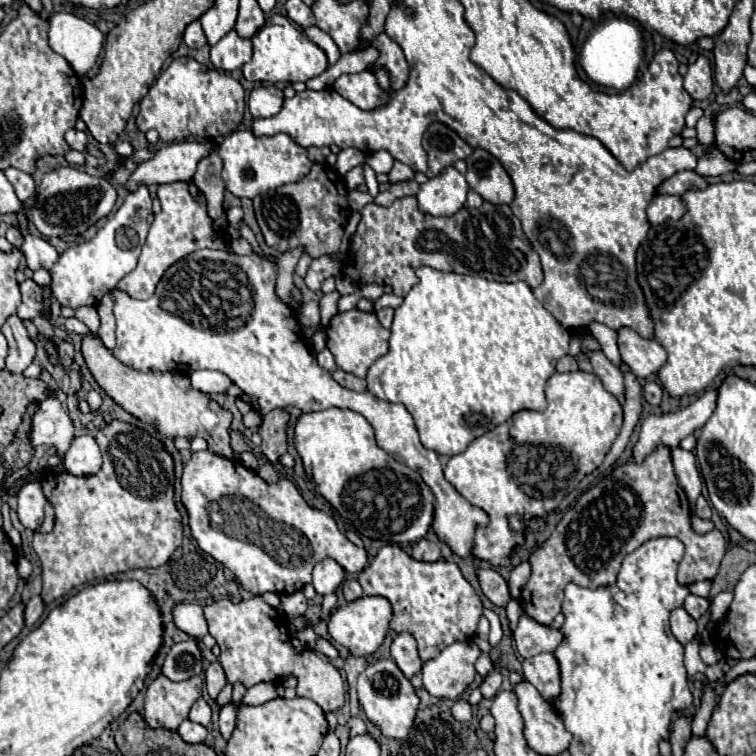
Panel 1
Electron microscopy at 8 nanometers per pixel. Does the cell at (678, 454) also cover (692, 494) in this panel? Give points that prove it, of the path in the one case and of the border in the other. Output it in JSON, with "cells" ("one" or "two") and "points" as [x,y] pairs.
{"cells":"one","points":[[694,478]]}

